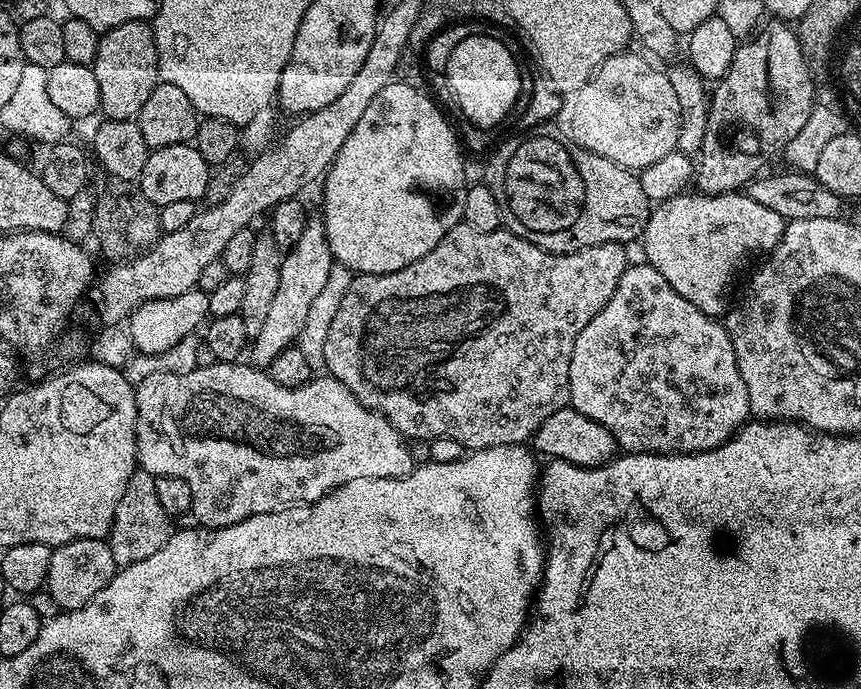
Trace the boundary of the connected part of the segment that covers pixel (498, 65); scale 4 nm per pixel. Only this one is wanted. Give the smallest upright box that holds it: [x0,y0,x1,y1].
[444,34,522,130]

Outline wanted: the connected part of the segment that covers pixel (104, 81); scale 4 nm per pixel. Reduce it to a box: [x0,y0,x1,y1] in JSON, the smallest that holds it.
[90,20,160,120]

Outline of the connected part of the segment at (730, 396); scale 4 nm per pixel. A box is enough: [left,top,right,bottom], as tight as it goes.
[570,263,750,456]

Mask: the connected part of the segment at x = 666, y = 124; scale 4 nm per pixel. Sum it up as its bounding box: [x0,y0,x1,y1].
[558,51,680,170]

